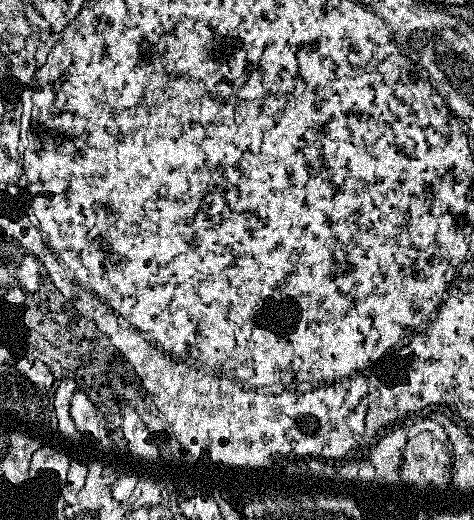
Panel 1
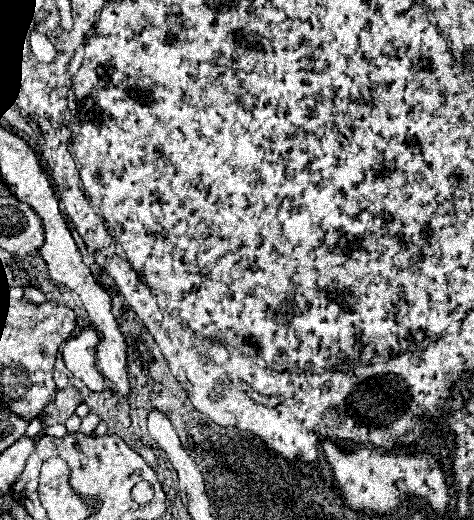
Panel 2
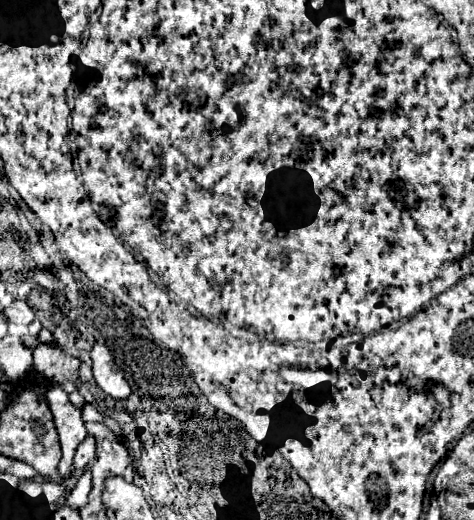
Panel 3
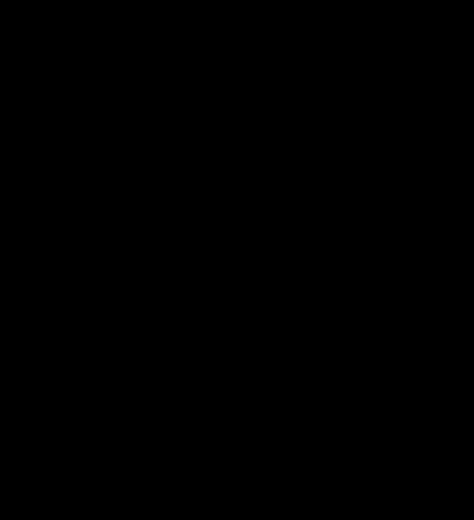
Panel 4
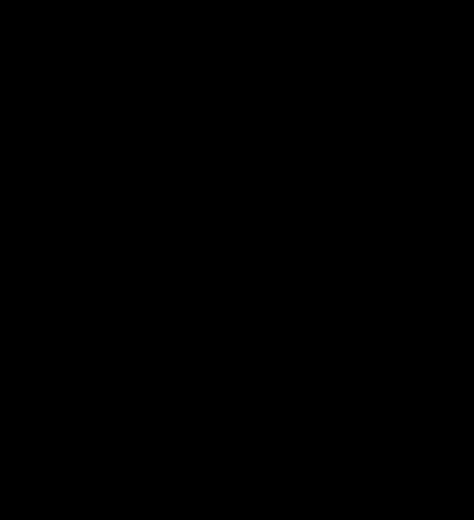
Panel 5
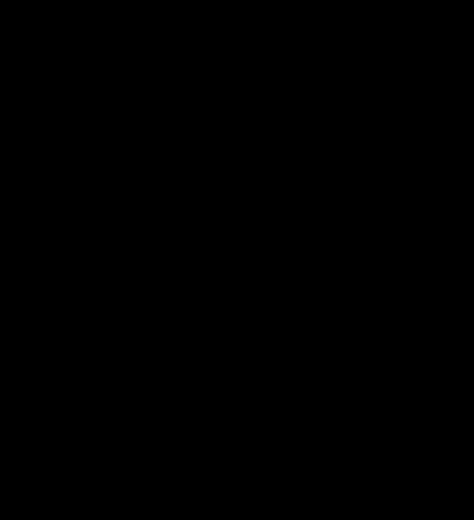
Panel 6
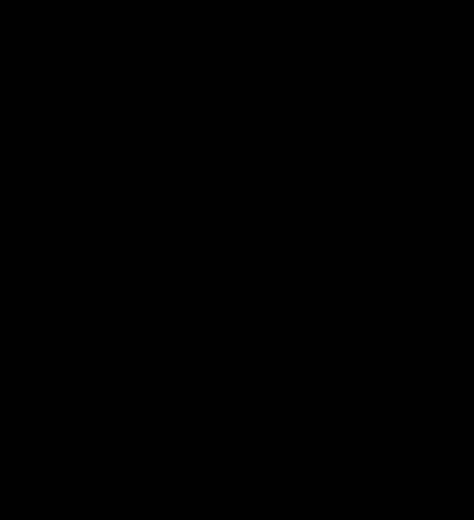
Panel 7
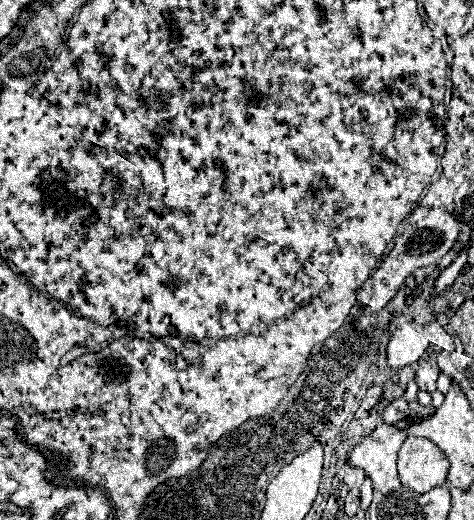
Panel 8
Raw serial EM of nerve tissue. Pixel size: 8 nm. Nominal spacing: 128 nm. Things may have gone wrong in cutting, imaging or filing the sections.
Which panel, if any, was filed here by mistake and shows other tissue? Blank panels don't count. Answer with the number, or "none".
none

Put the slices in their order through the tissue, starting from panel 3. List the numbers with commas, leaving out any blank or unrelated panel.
3, 8, 2, 1

